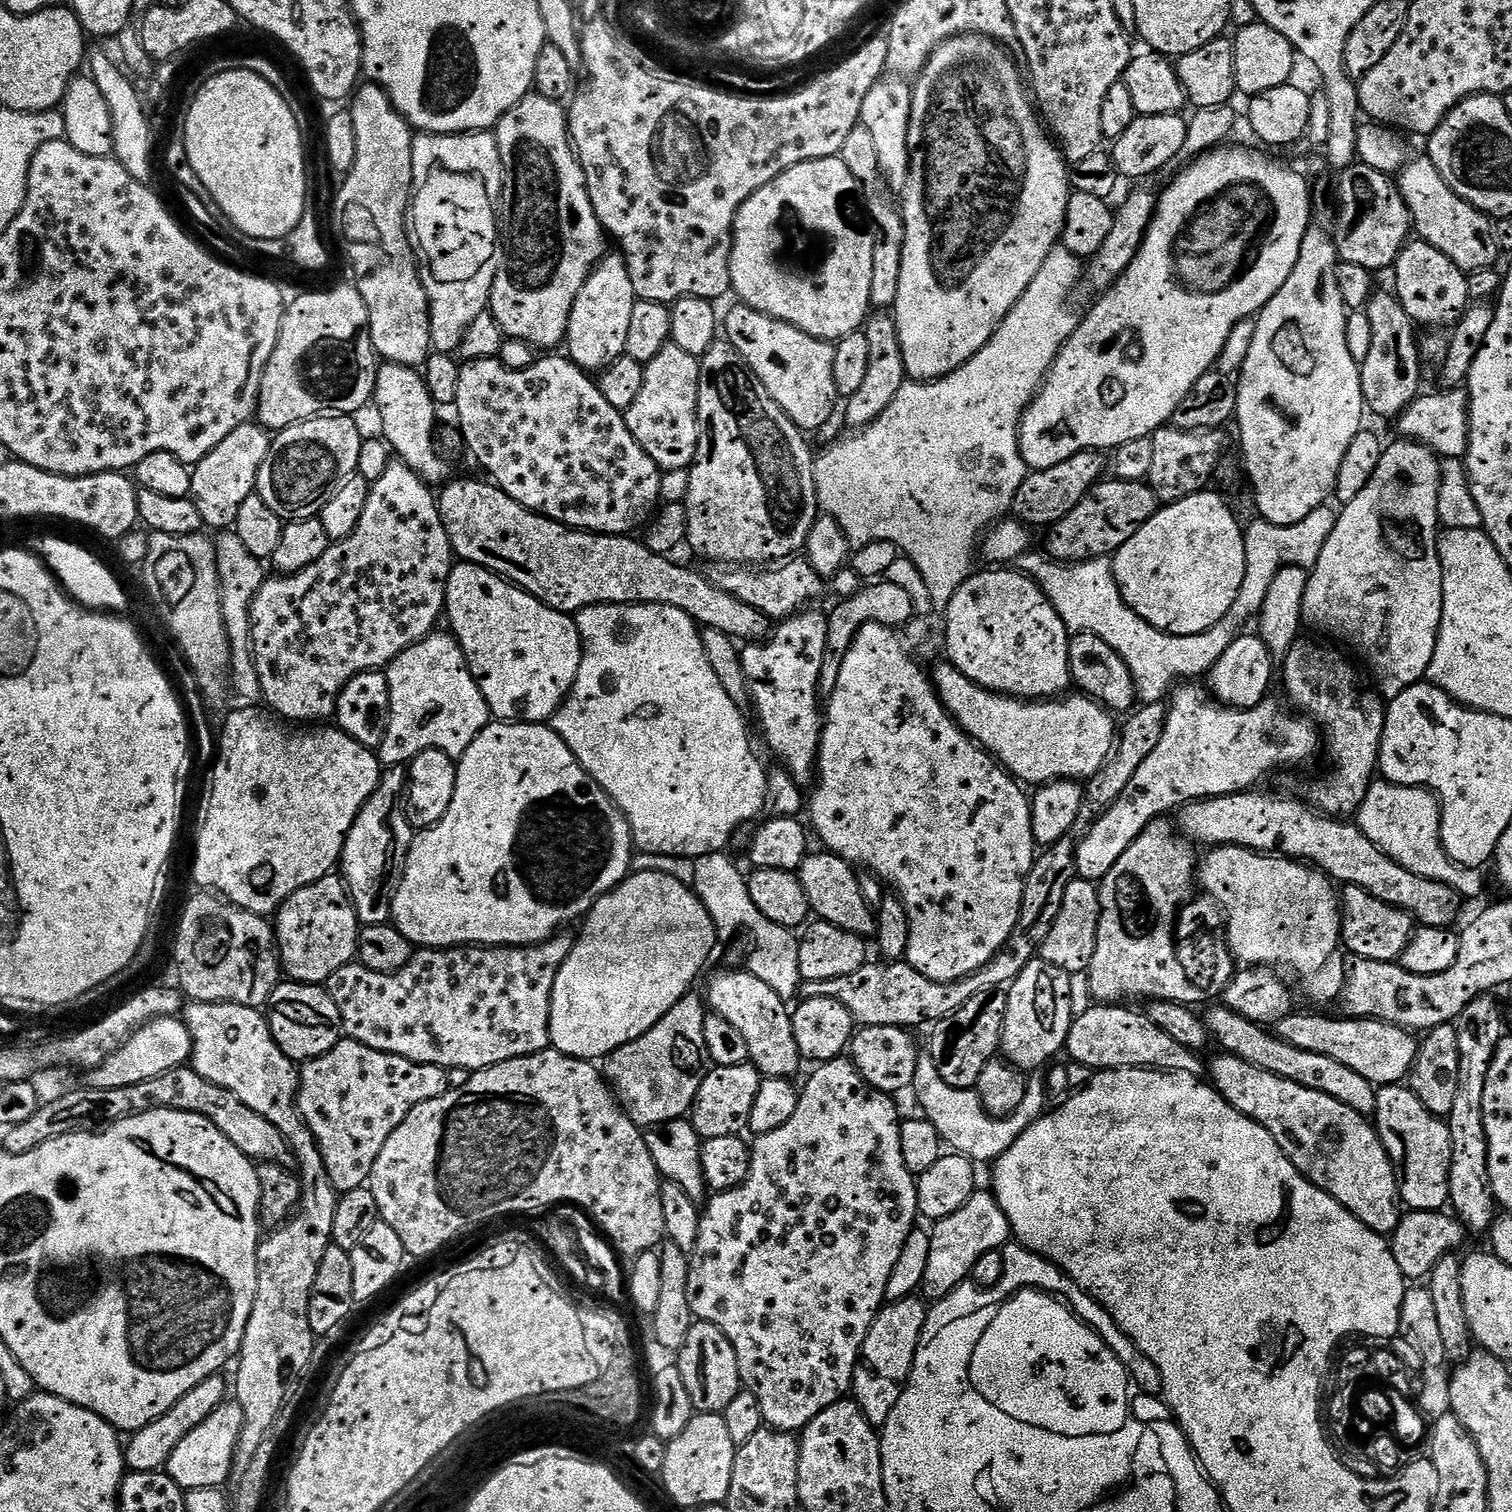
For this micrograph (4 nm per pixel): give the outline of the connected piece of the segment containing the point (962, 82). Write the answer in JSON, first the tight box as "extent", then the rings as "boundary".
{"extent":[894,32,1070,382],"boundary":[[[968,32],[964,36],[951,36],[949,40],[943,40],[937,48],[928,55],[928,61],[924,67],[916,73],[914,83],[912,84],[912,105],[910,106],[910,130],[908,131],[908,177],[906,178],[906,186],[904,191],[899,193],[898,207],[904,217],[904,245],[902,246],[902,278],[898,278],[898,298],[894,309],[894,319],[896,321],[896,329],[898,330],[898,342],[902,346],[902,362],[904,363],[905,373],[911,379],[927,382],[929,380],[937,380],[946,374],[950,374],[954,370],[958,370],[970,357],[978,354],[978,350],[982,350],[982,346],[986,346],[986,342],[996,332],[996,327],[1003,322],[1006,314],[1011,308],[1017,307],[1022,298],[1022,294],[1028,292],[1028,287],[1034,283],[1038,270],[1044,268],[1044,264],[1050,259],[1054,249],[1060,244],[1060,235],[1064,229],[1066,222],[1066,206],[1070,195],[1070,185],[1068,182],[1069,163],[1064,158],[1064,153],[1060,151],[1055,139],[1046,131],[1045,125],[1042,123],[1041,117],[1038,115],[1037,109],[1034,107],[1033,101],[1030,99],[1029,93],[1026,91],[1026,84],[1020,81],[1020,72],[1016,69],[1014,61],[1008,57],[1009,49],[1005,45],[1000,44],[997,40],[992,40],[989,36],[979,36],[973,32]]]}

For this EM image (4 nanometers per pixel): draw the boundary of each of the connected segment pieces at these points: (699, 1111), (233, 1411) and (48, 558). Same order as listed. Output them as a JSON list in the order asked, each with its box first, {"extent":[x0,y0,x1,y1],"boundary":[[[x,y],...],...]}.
[{"extent":[690,1062,761,1141],"boundary":[[[745,1062],[738,1066],[709,1067],[704,1074],[702,1086],[692,1103],[690,1119],[701,1141],[710,1138],[726,1138],[741,1135],[750,1122],[750,1109],[754,1098],[758,1098],[758,1086],[761,1082],[760,1071],[755,1064]]]},{"extent":[166,1402,242,1489],"boundary":[[[225,1402],[206,1418],[170,1454],[166,1471],[174,1482],[182,1489],[219,1489],[227,1482],[228,1476],[233,1475],[232,1463],[234,1462],[234,1450],[238,1446],[238,1434],[242,1434],[242,1406],[235,1402]]]},{"extent":[30,536,128,614],"boundary":[[[40,536],[30,545],[31,551],[40,557],[48,571],[55,574],[65,591],[81,607],[89,611],[103,611],[112,614],[123,612],[128,606],[128,596],[111,570],[92,553],[68,540],[56,536]]]}]

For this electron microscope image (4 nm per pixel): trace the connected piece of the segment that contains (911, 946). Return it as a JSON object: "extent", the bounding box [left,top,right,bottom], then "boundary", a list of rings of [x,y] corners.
{"extent":[806,622,1038,984],"boundary":[[[912,622],[905,627],[898,628],[878,624],[862,625],[853,641],[850,642],[850,648],[846,651],[846,658],[842,660],[842,670],[839,671],[838,684],[834,687],[833,696],[826,700],[826,715],[823,717],[824,733],[820,735],[820,757],[816,759],[814,787],[811,789],[811,791],[813,790],[812,797],[809,795],[806,800],[806,812],[807,815],[812,815],[810,828],[814,833],[815,839],[817,836],[824,843],[821,845],[827,851],[832,852],[835,856],[841,856],[842,859],[847,860],[853,866],[859,866],[861,869],[873,872],[880,877],[885,885],[891,886],[893,884],[897,888],[893,889],[898,893],[900,899],[904,901],[904,909],[910,922],[910,938],[908,939],[906,963],[914,966],[914,970],[918,970],[918,974],[926,974],[926,978],[945,984],[946,982],[961,980],[978,970],[982,970],[982,966],[986,966],[986,962],[990,962],[994,958],[994,954],[1000,952],[1000,948],[1006,942],[1006,938],[1010,938],[1010,930],[1014,930],[1014,926],[1018,922],[1018,914],[1022,906],[1022,898],[1024,897],[1024,881],[1027,880],[1032,869],[1032,862],[1038,855],[1038,845],[1032,833],[1032,806],[1029,793],[1027,791],[1024,793],[1023,790],[1025,791],[1025,789],[985,749],[981,748],[972,737],[967,736],[963,732],[960,725],[953,720],[951,714],[944,708],[944,703],[940,700],[940,696],[936,692],[936,686],[932,683],[926,668],[924,672],[923,666],[916,661],[916,640],[920,640],[924,636],[923,630],[917,624]]]}

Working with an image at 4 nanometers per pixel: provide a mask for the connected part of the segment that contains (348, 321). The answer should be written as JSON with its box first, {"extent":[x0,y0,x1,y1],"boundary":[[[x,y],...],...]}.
{"extent":[255,283,377,430],"boundary":[[[348,283],[340,284],[329,292],[308,292],[285,307],[278,346],[274,346],[274,354],[262,374],[255,419],[269,430],[279,430],[314,416],[356,414],[359,408],[364,408],[367,404],[369,407],[376,395],[377,367],[376,347],[368,333],[366,302],[362,302],[360,291]]]}

